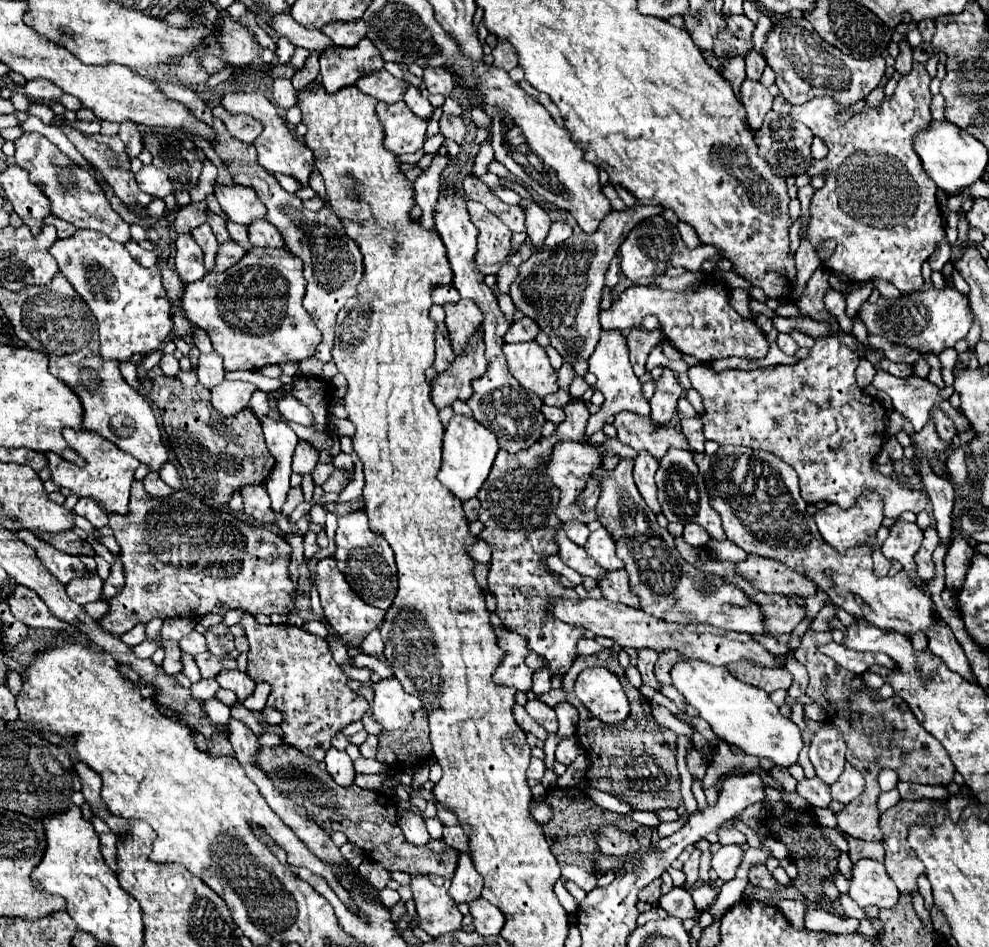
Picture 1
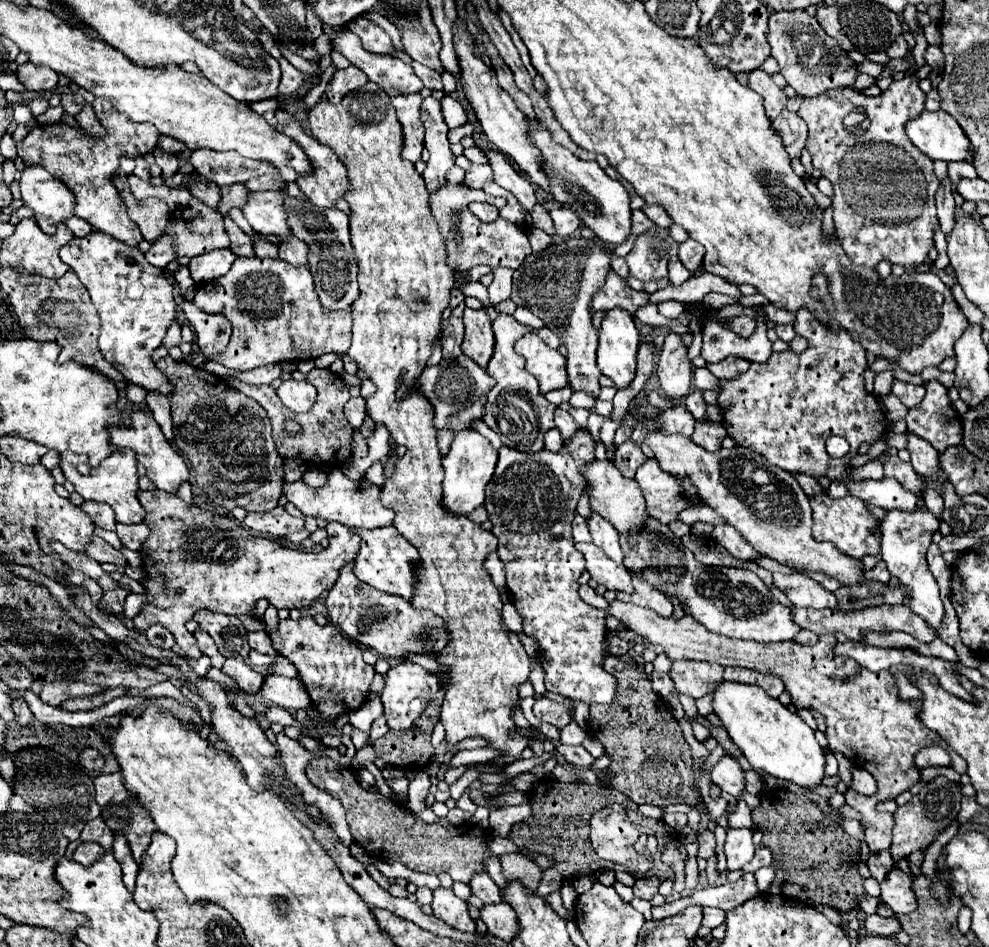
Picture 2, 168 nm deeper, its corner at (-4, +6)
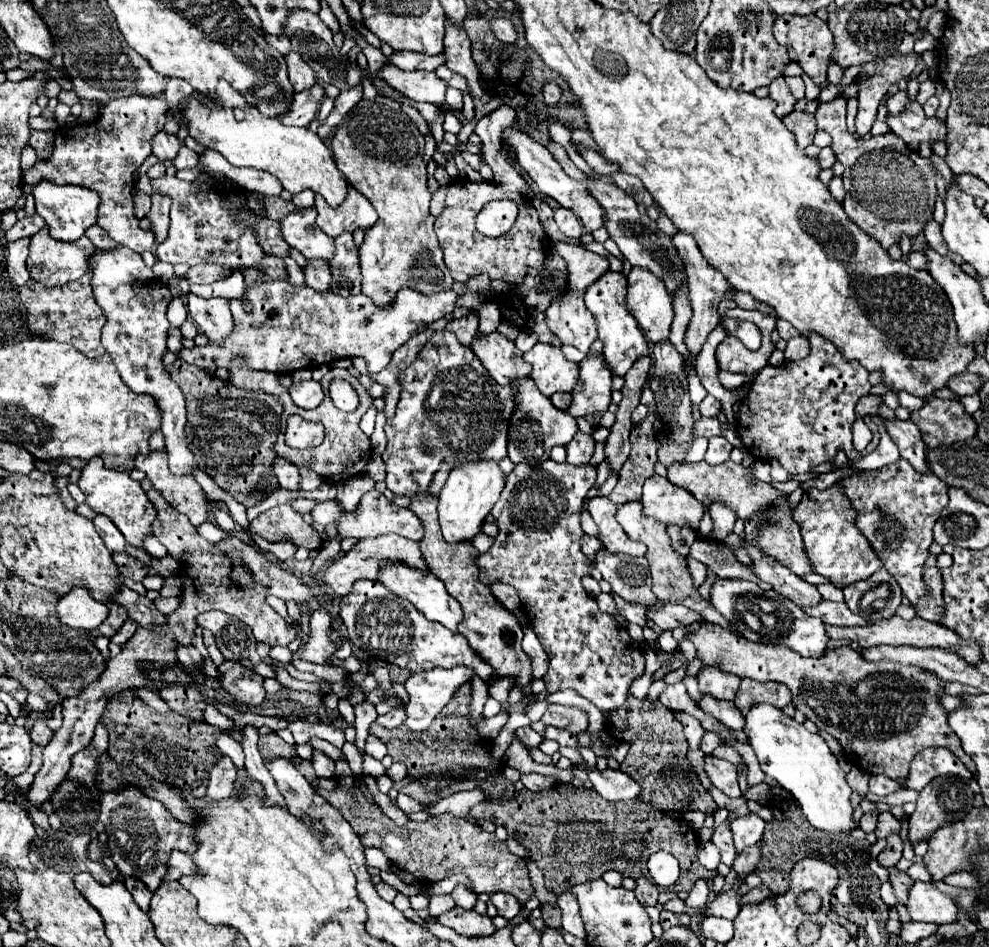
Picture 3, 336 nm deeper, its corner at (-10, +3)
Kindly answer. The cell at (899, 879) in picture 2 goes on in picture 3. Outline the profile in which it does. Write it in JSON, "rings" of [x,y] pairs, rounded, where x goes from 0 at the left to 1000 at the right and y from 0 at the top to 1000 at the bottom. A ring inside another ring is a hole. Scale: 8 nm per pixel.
{"rings":[[[924,930],[920,937],[916,960],[922,973],[936,973],[946,977],[967,973],[969,964],[967,954],[959,945],[950,943],[942,932],[932,930]]]}

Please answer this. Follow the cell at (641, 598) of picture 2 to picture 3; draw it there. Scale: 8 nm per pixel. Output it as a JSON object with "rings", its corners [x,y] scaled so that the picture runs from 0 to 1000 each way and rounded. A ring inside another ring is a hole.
{"rings":[[[671,637],[667,643],[661,641],[653,641],[653,652],[657,656],[661,656],[667,664],[684,664],[684,662],[694,662],[702,656],[712,656],[704,645],[688,639],[688,637]]]}

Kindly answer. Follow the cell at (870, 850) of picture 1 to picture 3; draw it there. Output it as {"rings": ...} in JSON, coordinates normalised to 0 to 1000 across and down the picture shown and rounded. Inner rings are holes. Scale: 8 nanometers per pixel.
{"rings":[[[900,920],[900,935],[904,939],[904,945],[910,954],[916,954],[916,947],[918,947],[918,939],[924,930],[918,926],[918,922],[914,920]]]}

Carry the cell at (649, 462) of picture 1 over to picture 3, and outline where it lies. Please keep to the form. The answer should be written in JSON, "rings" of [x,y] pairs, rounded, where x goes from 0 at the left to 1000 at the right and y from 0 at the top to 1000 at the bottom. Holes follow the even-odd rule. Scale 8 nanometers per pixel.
{"rings":[[[663,499],[651,510],[649,533],[655,546],[663,546],[671,554],[694,554],[700,559],[706,559],[712,542],[698,518],[679,512],[673,504]]]}

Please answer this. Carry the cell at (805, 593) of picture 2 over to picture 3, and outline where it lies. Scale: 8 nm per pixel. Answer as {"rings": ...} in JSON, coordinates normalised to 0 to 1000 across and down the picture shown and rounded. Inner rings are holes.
{"rings":[[[831,633],[831,637],[827,637],[827,641],[811,641],[811,645],[831,654],[835,660],[851,660],[851,662],[878,660],[878,656],[874,656],[870,649],[863,649],[855,641],[855,637],[843,637],[843,635]]]}

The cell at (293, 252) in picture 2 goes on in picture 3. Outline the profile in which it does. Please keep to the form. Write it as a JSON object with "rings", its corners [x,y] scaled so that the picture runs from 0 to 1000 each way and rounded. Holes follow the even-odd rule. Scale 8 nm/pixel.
{"rings":[[[317,273],[317,278],[311,276],[305,288],[309,293],[309,301],[317,303],[320,307],[334,305],[334,284],[332,284],[332,278],[326,278],[326,273]]]}

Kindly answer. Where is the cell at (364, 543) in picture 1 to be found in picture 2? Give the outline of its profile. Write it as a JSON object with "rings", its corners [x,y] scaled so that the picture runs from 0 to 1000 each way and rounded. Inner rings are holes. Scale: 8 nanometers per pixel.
{"rings":[[[398,555],[396,558],[378,558],[378,560],[358,560],[358,562],[366,564],[364,583],[358,593],[360,608],[366,615],[378,619],[380,623],[388,623],[392,627],[400,627],[411,634],[417,634],[421,615],[423,615],[421,579],[417,574],[413,574],[413,570],[408,570],[408,566],[404,566],[404,562]]]}

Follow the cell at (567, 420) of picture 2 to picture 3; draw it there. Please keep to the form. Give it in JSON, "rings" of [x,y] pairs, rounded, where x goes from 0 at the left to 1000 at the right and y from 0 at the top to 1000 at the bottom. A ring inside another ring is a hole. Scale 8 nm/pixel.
{"rings":[[[584,455],[584,459],[580,459],[580,464],[572,470],[572,487],[578,491],[590,491],[597,487],[599,478],[601,478],[601,464],[595,457]]]}

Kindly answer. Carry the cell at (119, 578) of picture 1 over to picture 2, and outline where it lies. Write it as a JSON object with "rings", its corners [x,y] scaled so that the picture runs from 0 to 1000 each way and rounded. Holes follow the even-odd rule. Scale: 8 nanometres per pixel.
{"rings":[[[113,623],[113,625],[105,625],[103,634],[99,636],[99,642],[105,648],[123,648],[125,646],[125,631],[129,629],[129,625],[125,623]]]}

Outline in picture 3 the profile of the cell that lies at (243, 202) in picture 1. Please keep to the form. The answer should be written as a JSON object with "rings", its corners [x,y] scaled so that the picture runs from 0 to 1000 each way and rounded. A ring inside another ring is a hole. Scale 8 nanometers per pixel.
{"rings":[[[305,219],[283,231],[287,254],[301,263],[309,273],[332,276],[338,269],[338,254],[320,238],[320,221]]]}

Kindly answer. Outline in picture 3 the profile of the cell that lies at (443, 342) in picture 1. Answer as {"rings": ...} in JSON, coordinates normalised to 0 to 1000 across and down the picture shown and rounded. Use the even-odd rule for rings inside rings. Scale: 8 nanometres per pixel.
{"rings":[[[475,331],[471,335],[457,337],[457,339],[453,339],[451,347],[457,350],[463,356],[463,360],[473,366],[477,362],[477,356],[483,352],[483,333]]]}

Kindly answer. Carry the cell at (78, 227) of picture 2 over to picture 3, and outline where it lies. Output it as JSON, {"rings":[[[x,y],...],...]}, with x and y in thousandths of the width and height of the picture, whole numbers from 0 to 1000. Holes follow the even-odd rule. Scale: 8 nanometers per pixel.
{"rings":[[[93,238],[91,242],[87,242],[87,250],[95,257],[97,263],[113,263],[113,261],[117,261],[115,252],[111,252],[107,248],[107,244],[103,244],[103,240],[99,240],[99,238]]]}

